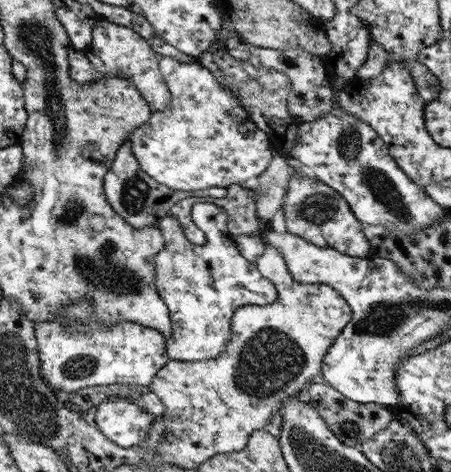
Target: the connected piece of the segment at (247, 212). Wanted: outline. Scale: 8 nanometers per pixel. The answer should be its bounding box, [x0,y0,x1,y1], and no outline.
[211,183,259,236]

